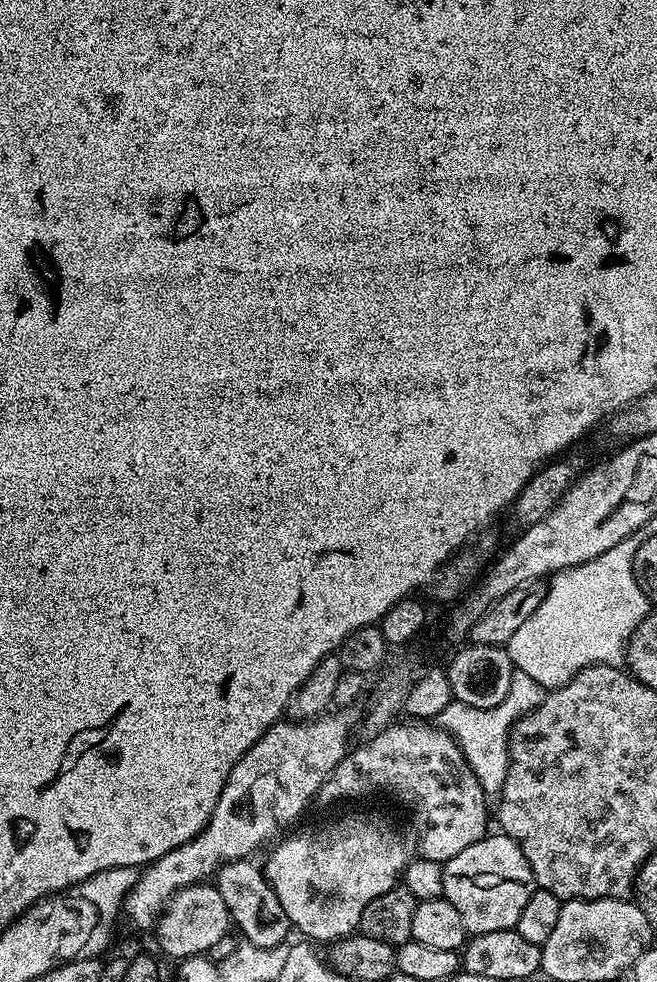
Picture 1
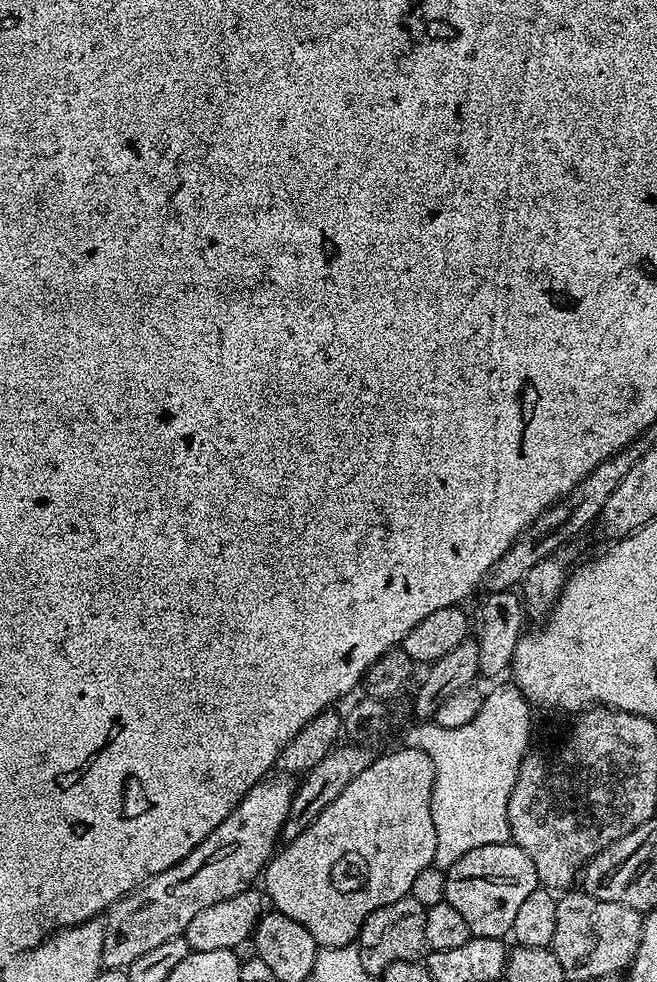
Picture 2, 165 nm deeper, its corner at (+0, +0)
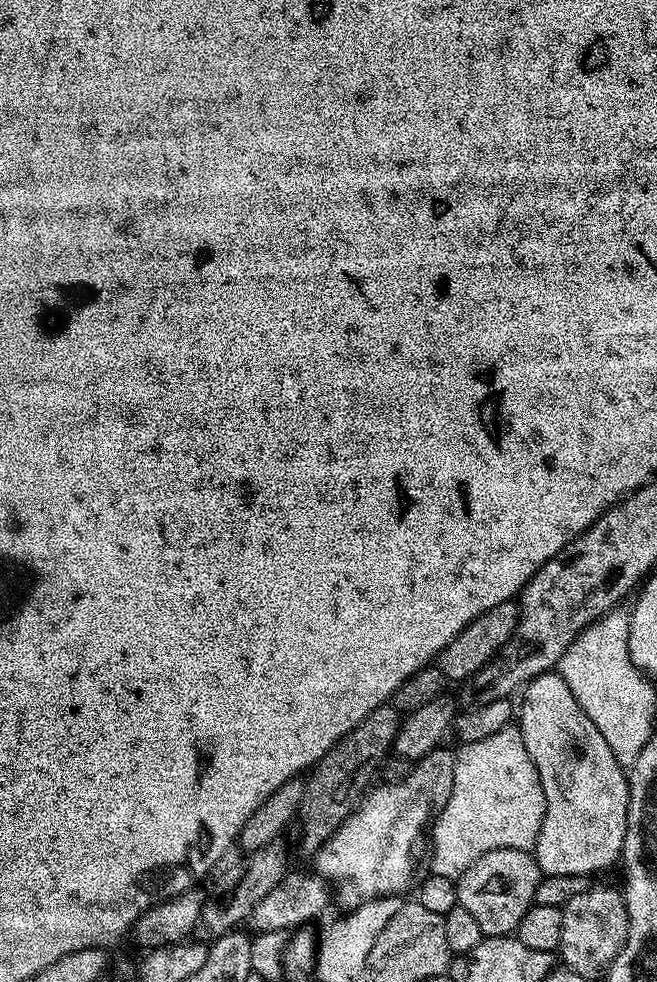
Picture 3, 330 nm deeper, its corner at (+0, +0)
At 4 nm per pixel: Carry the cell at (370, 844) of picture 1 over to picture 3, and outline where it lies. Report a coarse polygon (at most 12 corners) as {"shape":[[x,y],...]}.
{"shape":[[435,748],[373,787],[316,853],[364,900],[404,894],[454,790]]}

